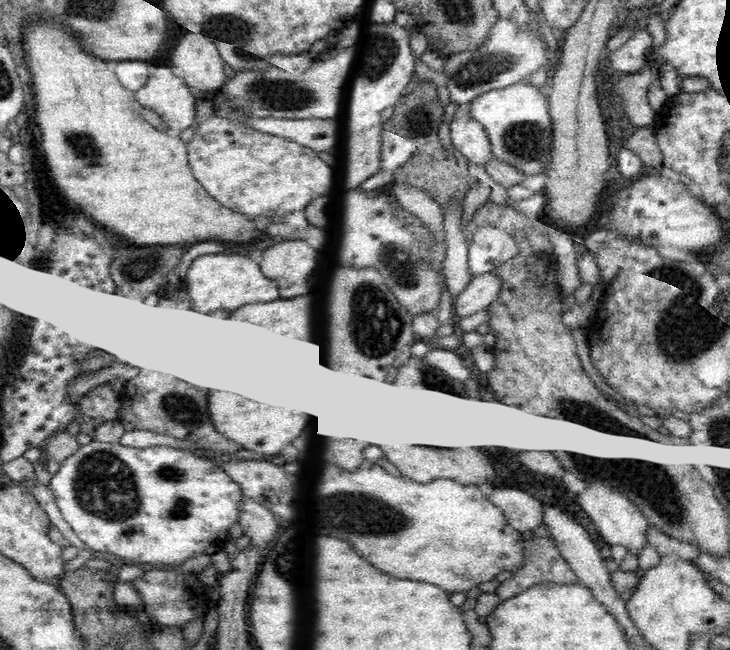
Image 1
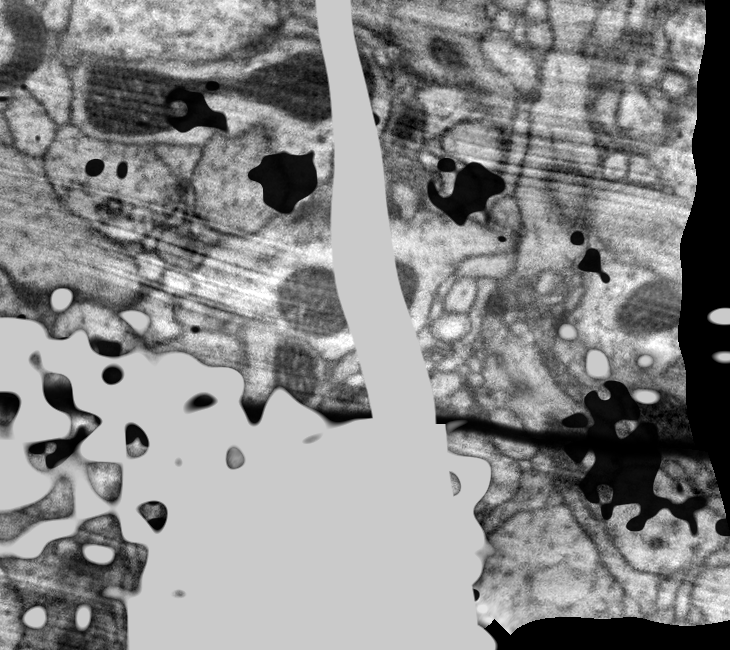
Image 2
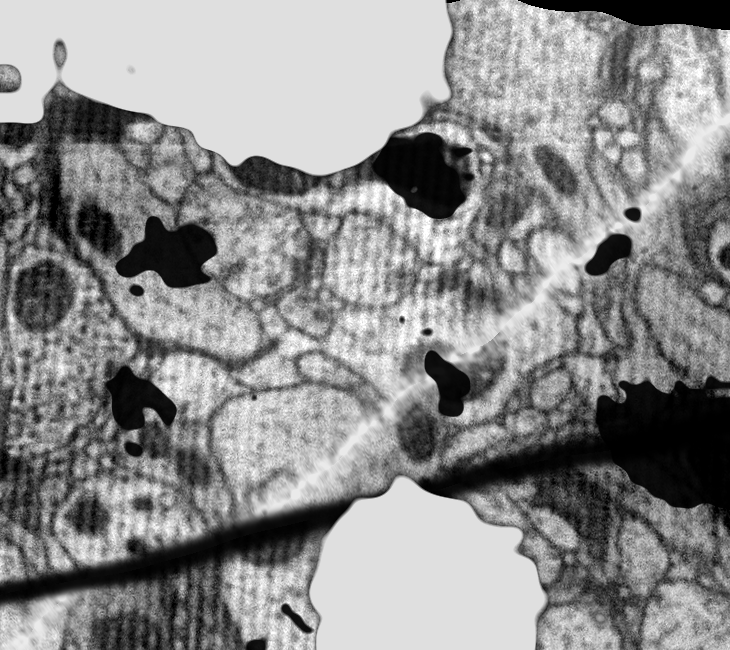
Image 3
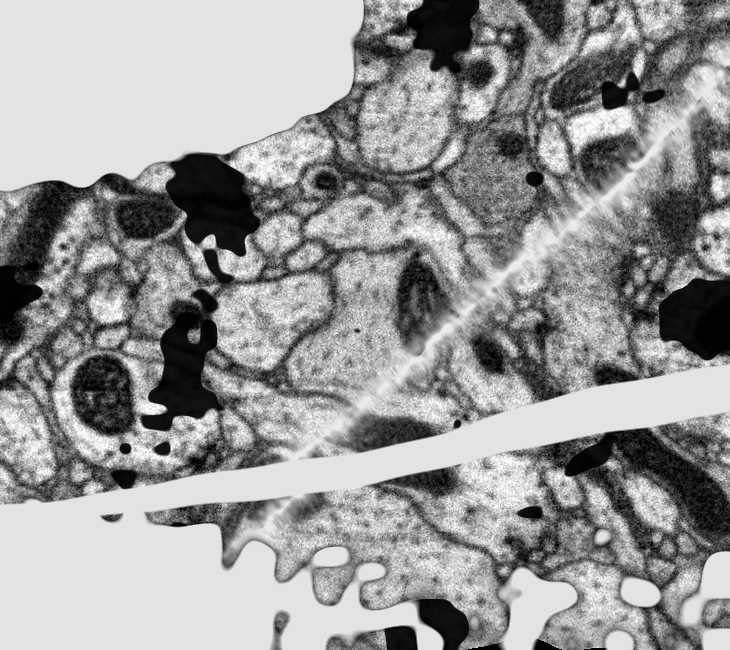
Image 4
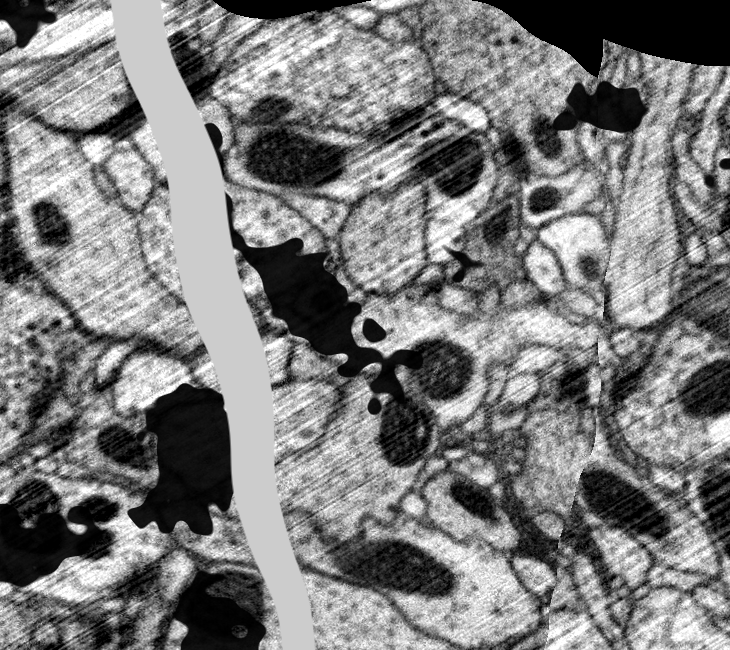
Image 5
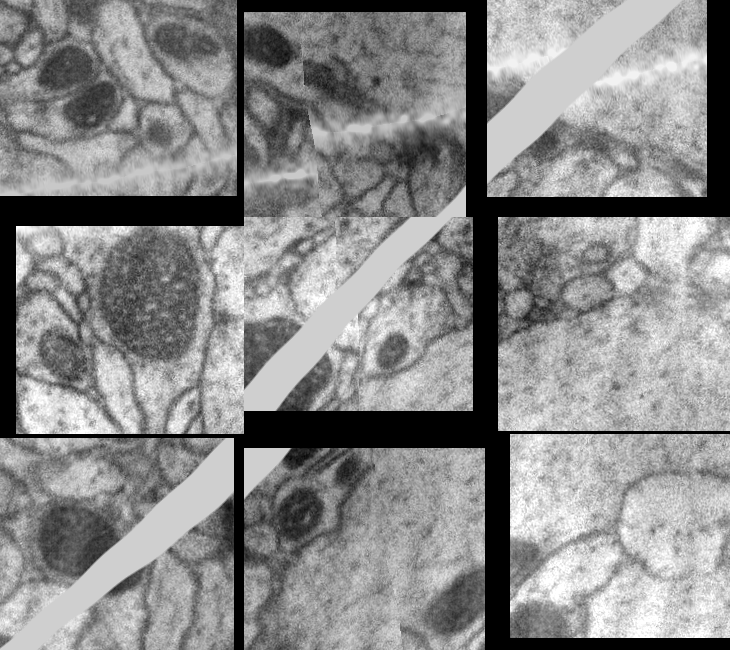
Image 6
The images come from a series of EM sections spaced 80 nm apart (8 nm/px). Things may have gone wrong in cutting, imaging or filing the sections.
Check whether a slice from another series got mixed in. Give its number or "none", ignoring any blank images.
6

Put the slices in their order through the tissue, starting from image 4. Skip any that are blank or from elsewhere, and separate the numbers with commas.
4, 1, 5, 2, 3

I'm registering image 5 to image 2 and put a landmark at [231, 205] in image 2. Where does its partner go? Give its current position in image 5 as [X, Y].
[374, 269]

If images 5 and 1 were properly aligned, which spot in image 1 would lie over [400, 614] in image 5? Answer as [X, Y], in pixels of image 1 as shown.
[373, 561]

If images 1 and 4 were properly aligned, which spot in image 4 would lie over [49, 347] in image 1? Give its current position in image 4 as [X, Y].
[65, 247]

